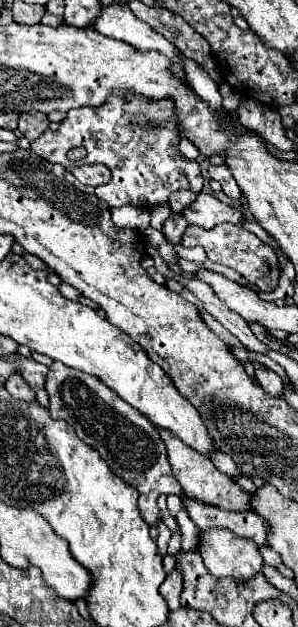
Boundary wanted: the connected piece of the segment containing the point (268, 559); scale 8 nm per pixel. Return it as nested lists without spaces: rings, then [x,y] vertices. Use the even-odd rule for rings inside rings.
[[[259,545],[259,551],[261,551],[265,563],[275,568],[282,563],[280,555],[274,549],[271,549],[271,547],[263,547],[263,545]]]

